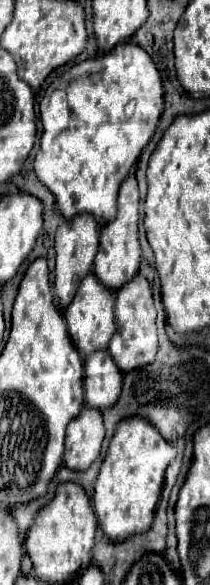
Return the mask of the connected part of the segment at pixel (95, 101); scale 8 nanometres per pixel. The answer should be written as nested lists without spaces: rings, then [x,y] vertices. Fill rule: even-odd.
[[[117,44],[111,52],[85,60],[57,78],[41,102],[43,134],[35,156],[37,178],[53,192],[65,220],[89,212],[97,222],[107,224],[117,214],[117,192],[127,174],[135,168],[141,152],[149,144],[163,114],[163,82],[151,56],[137,44]]]

